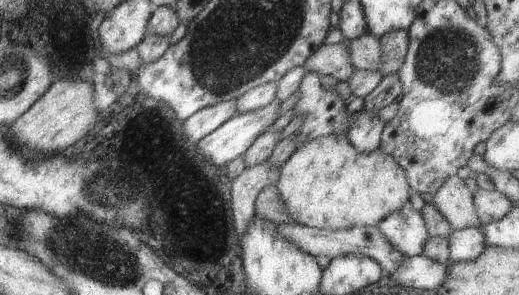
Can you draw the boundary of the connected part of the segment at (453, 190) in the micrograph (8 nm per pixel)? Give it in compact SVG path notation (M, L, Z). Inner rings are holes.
M457 176L443 180L443 184L435 190L431 204L439 214L443 214L443 218L447 218L453 230L481 226L473 204L473 190L469 190L465 180Z

